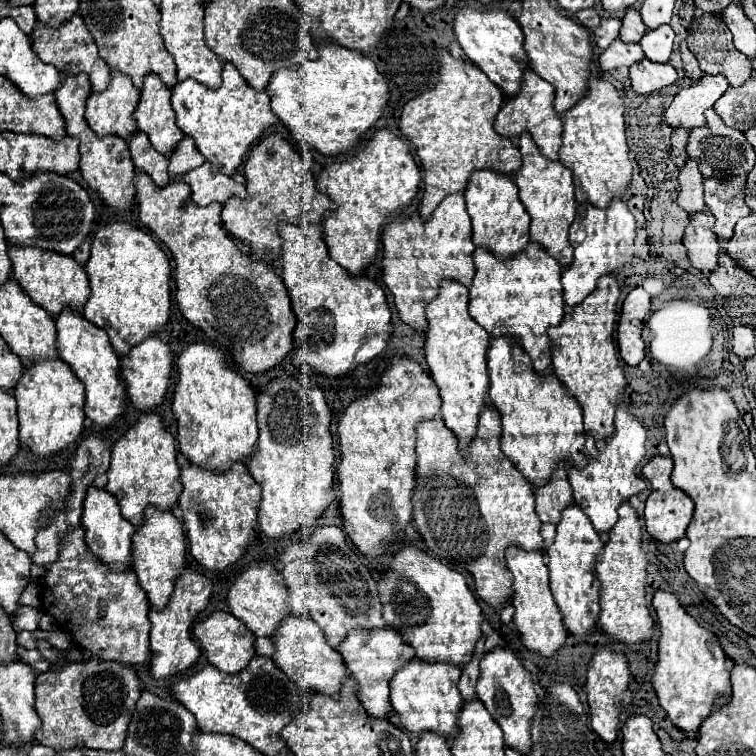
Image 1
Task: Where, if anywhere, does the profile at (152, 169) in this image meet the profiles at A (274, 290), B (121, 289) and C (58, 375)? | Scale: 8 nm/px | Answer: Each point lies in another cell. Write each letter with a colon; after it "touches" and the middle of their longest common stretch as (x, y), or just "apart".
A: touches (151, 179)
B: apart
C: apart

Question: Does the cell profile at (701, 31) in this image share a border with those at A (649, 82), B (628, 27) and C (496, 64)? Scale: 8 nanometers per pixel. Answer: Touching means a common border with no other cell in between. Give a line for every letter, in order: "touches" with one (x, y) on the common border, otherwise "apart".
A: apart
B: apart
C: apart

